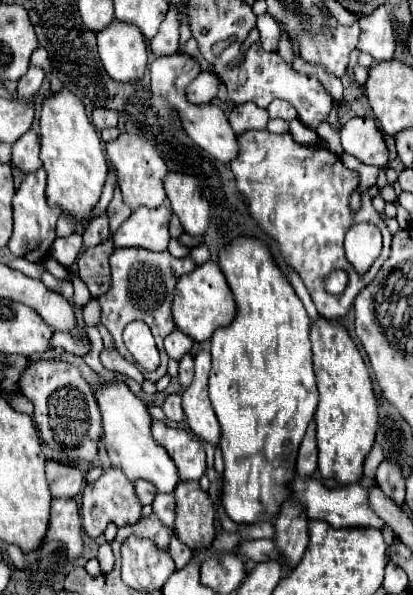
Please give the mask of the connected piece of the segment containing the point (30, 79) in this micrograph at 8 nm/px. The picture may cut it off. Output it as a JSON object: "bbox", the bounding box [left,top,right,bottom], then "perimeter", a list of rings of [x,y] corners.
{"bbox":[17,65,45,99],"perimeter":[[[31,65],[29,71],[21,77],[19,81],[19,89],[17,89],[17,95],[21,99],[29,99],[43,83],[43,77],[45,77],[45,71],[39,67],[39,65]]]}

